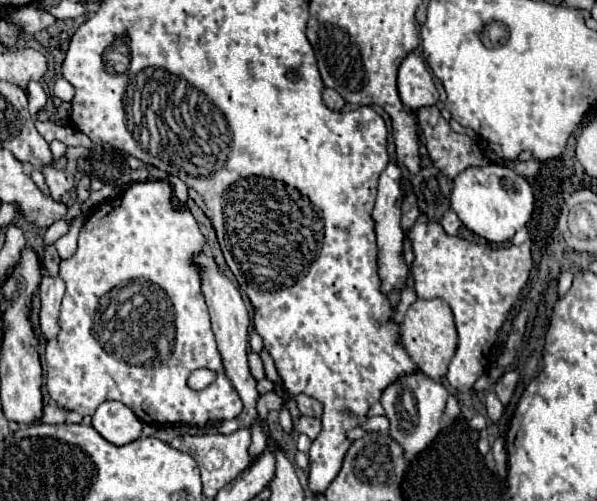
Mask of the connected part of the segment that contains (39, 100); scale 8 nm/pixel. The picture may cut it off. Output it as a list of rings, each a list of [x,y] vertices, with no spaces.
[[[31,82],[27,88],[29,88],[29,96],[31,96],[31,98],[29,98],[29,110],[31,110],[31,114],[35,116],[37,110],[45,106],[47,96],[45,96],[45,90],[43,90],[43,86],[41,86],[39,82]]]

